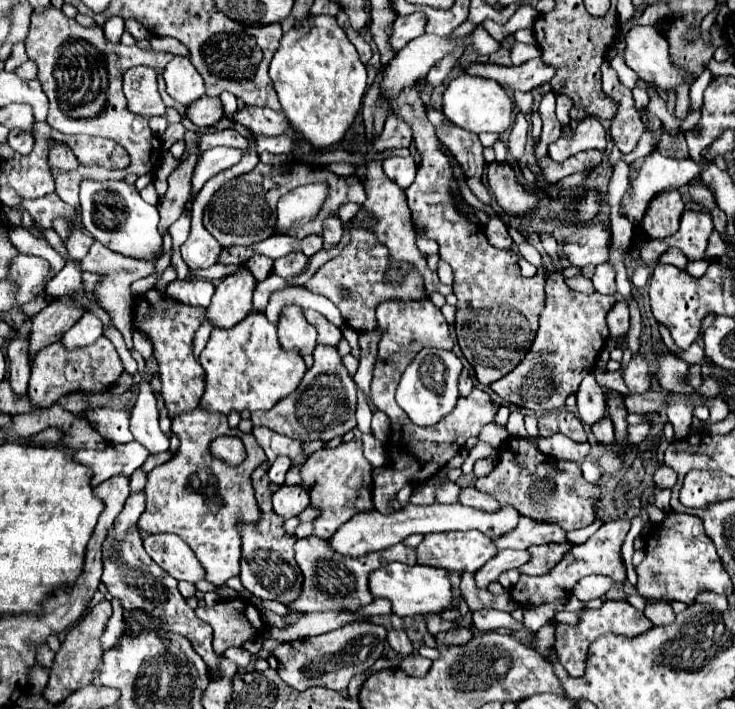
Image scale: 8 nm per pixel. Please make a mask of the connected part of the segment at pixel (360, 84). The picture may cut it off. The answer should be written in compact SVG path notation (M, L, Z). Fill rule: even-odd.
M309 14L299 26L287 30L271 60L269 76L279 94L291 126L313 146L331 146L345 138L345 132L361 108L367 88L367 70L359 60L335 16Z

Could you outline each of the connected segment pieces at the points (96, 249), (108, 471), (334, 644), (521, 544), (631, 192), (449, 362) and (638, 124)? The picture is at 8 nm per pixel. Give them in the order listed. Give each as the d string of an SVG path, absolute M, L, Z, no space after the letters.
M95 242L87 256L79 262L79 268L81 270L99 270L99 274L111 274L111 278L107 278L107 282L103 282L103 286L99 286L99 306L105 308L111 318L113 318L113 324L117 326L117 330L123 334L124 341L129 350L133 349L132 334L133 330L129 328L131 320L133 320L133 312L131 312L131 282L139 280L139 278L147 278L151 274L155 274L155 264L151 262L141 262L141 260L131 260L127 256L121 256L121 254L115 254L113 250L107 250L101 242Z
M135 440L125 444L107 442L103 450L79 450L75 458L93 470L93 486L99 486L115 474L131 476L149 458L149 450Z
M351 622L339 630L319 634L315 638L301 638L295 642L279 644L271 654L277 658L277 672L281 680L295 690L323 686L343 692L357 672L367 670L375 664L375 660L383 656L385 634L387 630L373 622Z
M519 518L519 526L511 530L511 534L505 534L503 538L497 538L495 544L499 550L511 548L511 550L525 550L535 544L551 544L551 542L567 542L565 530L555 524L543 524L535 522L531 518Z
M655 150L653 154L649 154L645 158L645 164L639 168L639 174L635 180L629 182L627 192L621 198L619 204L619 212L633 224L639 226L643 220L643 214L647 212L651 200L663 192L671 192L671 190L679 190L681 186L693 182L699 174L703 172L703 168L693 160L693 158L683 158L683 160L675 160L675 158L667 158L663 154L659 154L659 150Z
M421 350L413 362L405 368L399 386L397 386L397 404L405 410L405 414L411 418L413 424L417 426L433 426L435 422L439 422L439 418L443 418L445 414L449 414L459 398L459 390L457 390L457 378L461 372L463 364L461 360L453 354L453 352L445 352L445 350Z
M609 62L601 66L601 72L603 72L603 90L619 102L619 118L611 122L611 138L619 150L633 152L641 134L645 132L645 124L641 120L639 110L635 108L631 90L619 82L617 72L609 66Z

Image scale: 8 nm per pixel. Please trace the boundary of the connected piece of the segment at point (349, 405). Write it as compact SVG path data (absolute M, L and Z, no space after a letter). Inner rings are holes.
M317 344L313 352L315 364L307 370L305 378L297 386L297 390L277 402L269 412L253 412L253 426L265 426L277 434L307 442L307 440L323 440L329 442L337 436L347 434L357 426L355 410L357 410L357 386L349 376L347 368L341 364L341 356L337 348L329 348Z

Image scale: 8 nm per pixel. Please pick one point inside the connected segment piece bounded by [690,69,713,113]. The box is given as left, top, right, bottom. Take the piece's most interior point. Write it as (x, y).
(698, 87)

